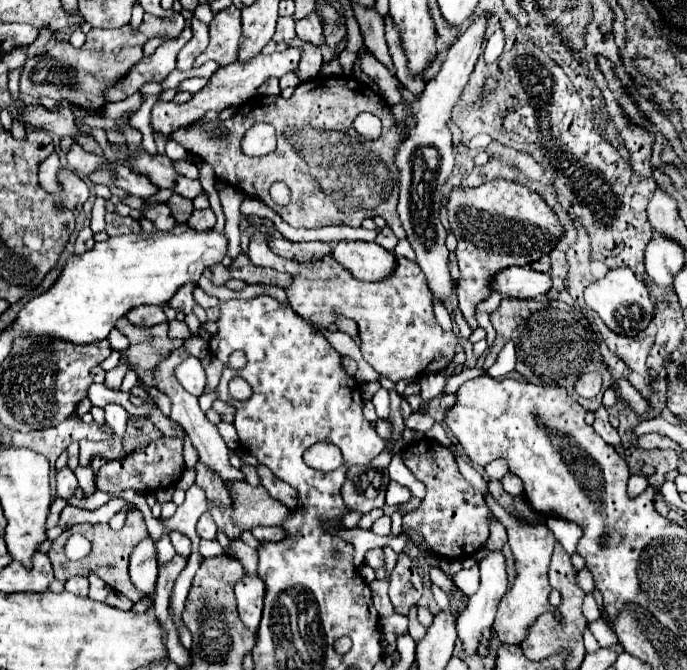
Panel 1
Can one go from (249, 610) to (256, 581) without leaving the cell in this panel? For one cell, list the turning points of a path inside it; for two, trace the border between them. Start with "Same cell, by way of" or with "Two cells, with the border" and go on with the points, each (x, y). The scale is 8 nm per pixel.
Same cell, by way of (250, 596)

